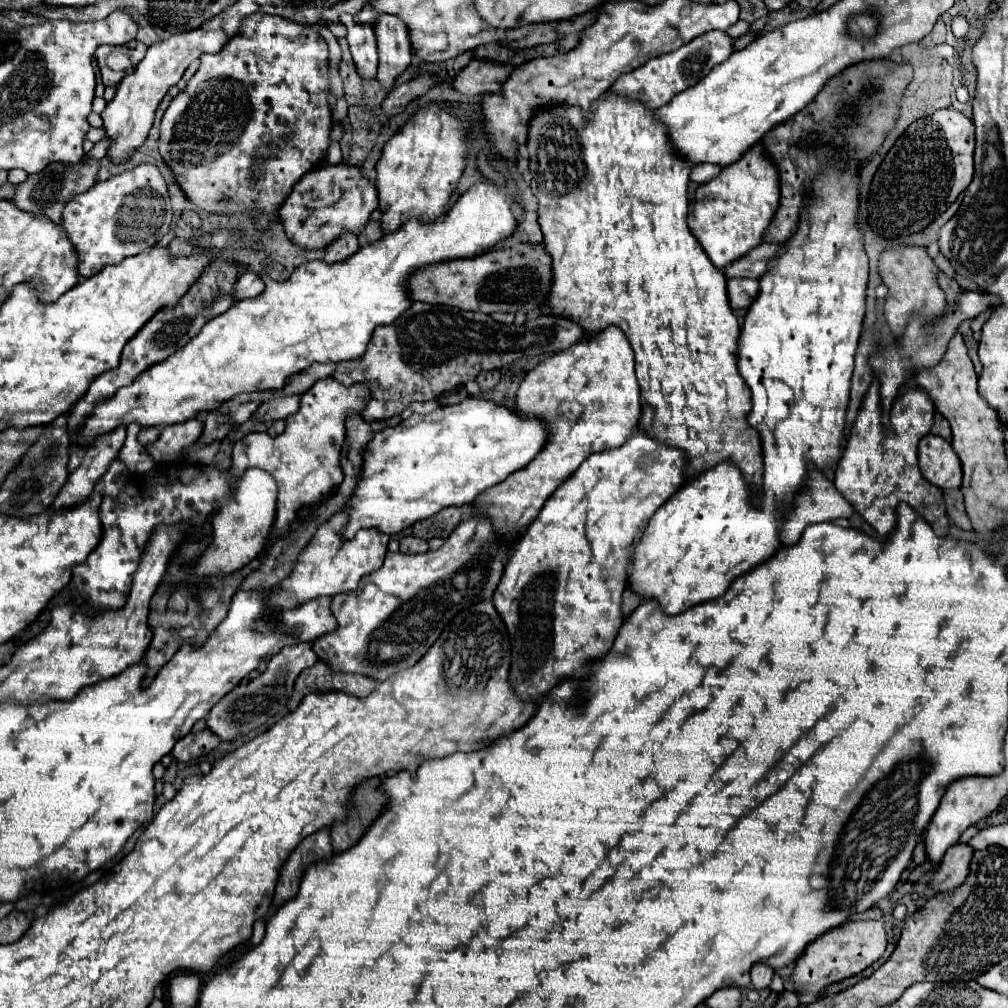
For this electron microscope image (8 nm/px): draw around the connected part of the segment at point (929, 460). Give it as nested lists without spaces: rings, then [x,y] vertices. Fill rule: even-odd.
[[[926,435],[918,445],[922,475],[940,489],[958,489],[962,483],[960,459],[952,445],[936,435]]]

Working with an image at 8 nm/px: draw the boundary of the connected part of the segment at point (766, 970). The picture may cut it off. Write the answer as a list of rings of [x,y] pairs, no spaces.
[[[756,963],[750,973],[752,973],[752,987],[760,991],[760,989],[766,989],[770,985],[774,969],[768,967],[766,963]]]

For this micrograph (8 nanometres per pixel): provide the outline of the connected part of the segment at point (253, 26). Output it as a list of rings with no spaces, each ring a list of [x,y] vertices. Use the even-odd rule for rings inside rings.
[[[252,13],[248,15],[242,25],[240,25],[240,33],[230,39],[220,53],[216,55],[208,55],[204,53],[200,57],[202,65],[200,69],[194,73],[194,77],[188,81],[186,89],[172,99],[170,107],[166,109],[162,123],[160,123],[160,139],[158,139],[158,151],[162,155],[162,159],[166,161],[166,165],[172,169],[176,183],[180,185],[182,193],[186,195],[188,201],[192,201],[194,205],[198,205],[202,211],[208,213],[236,213],[236,211],[248,211],[248,209],[262,209],[268,213],[274,213],[280,209],[280,205],[286,201],[286,197],[290,195],[292,187],[302,179],[304,173],[322,167],[324,159],[326,159],[326,151],[330,147],[330,129],[332,129],[332,111],[328,107],[328,45],[324,41],[324,37],[314,29],[314,27],[306,27],[306,25],[298,25],[298,23],[288,23],[288,19],[280,19],[278,15],[264,15],[264,13]],[[260,165],[260,171],[254,171],[252,167]]]

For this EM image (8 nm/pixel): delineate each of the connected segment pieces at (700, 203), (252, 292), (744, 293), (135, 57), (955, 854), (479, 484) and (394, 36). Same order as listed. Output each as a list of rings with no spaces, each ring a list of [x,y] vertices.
[[[756,143],[754,147],[750,147],[734,165],[724,167],[712,181],[702,183],[696,193],[694,199],[690,203],[690,213],[688,213],[688,227],[692,231],[692,235],[698,239],[698,243],[702,245],[702,249],[706,251],[706,255],[710,257],[710,261],[722,269],[728,263],[740,259],[742,255],[746,255],[750,249],[754,249],[756,245],[762,243],[762,233],[764,229],[770,225],[772,215],[776,213],[778,207],[778,199],[780,199],[780,179],[778,179],[778,167],[776,163],[772,163],[772,159],[764,153],[762,143]]]
[[[242,273],[236,281],[236,289],[234,289],[234,297],[236,299],[246,299],[246,297],[256,297],[264,291],[264,281],[256,275],[256,273]]]
[[[728,279],[728,303],[732,309],[748,309],[756,295],[756,279]]]
[[[128,41],[126,45],[122,45],[124,47],[124,51],[132,57],[132,61],[134,63],[140,63],[142,59],[144,59],[144,55],[146,55],[146,45],[144,43],[140,43],[140,41]]]
[[[954,845],[946,851],[946,855],[942,857],[940,865],[934,869],[932,879],[928,881],[928,885],[936,891],[936,893],[944,893],[948,889],[954,889],[956,885],[964,883],[966,875],[968,875],[968,865],[970,865],[970,857],[972,857],[972,847],[964,845]]]
[[[468,397],[462,403],[438,407],[428,415],[412,413],[396,427],[382,429],[364,447],[362,475],[346,503],[348,523],[344,529],[344,539],[352,539],[358,529],[376,529],[386,535],[400,533],[414,525],[416,521],[436,515],[444,507],[462,507],[472,503],[482,491],[494,483],[502,483],[510,473],[526,467],[544,447],[546,429],[540,419],[522,419],[514,415],[514,409],[506,409],[492,401],[478,397]]]
[[[382,15],[376,23],[376,39],[378,39],[378,83],[380,87],[390,93],[396,77],[404,73],[404,69],[410,65],[412,59],[412,47],[408,39],[408,29],[404,29],[404,23],[392,15]]]

